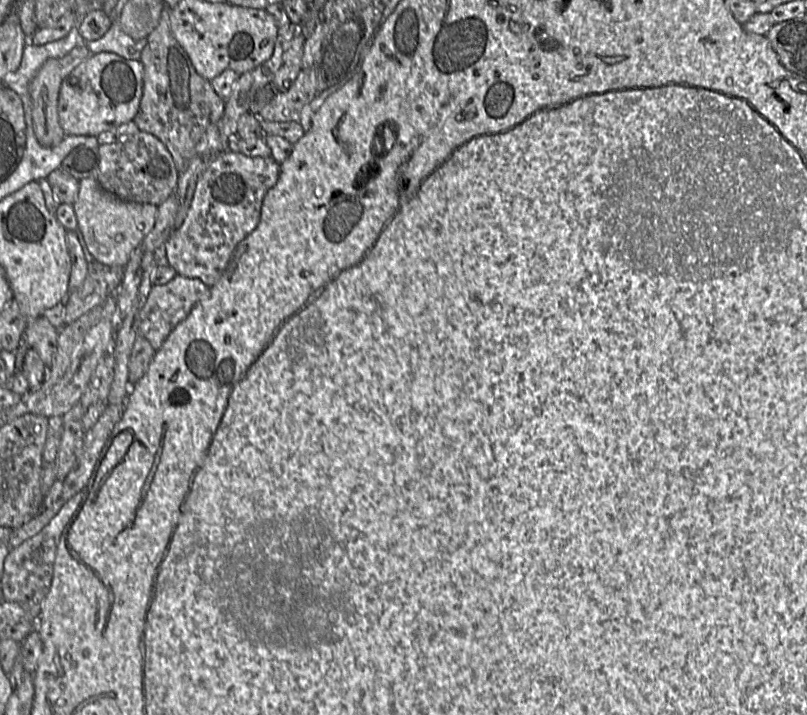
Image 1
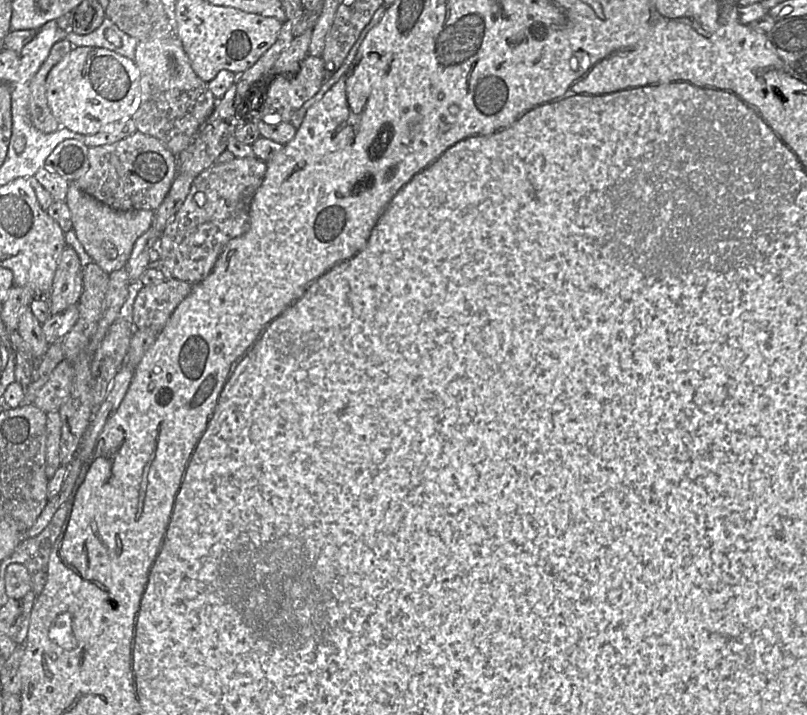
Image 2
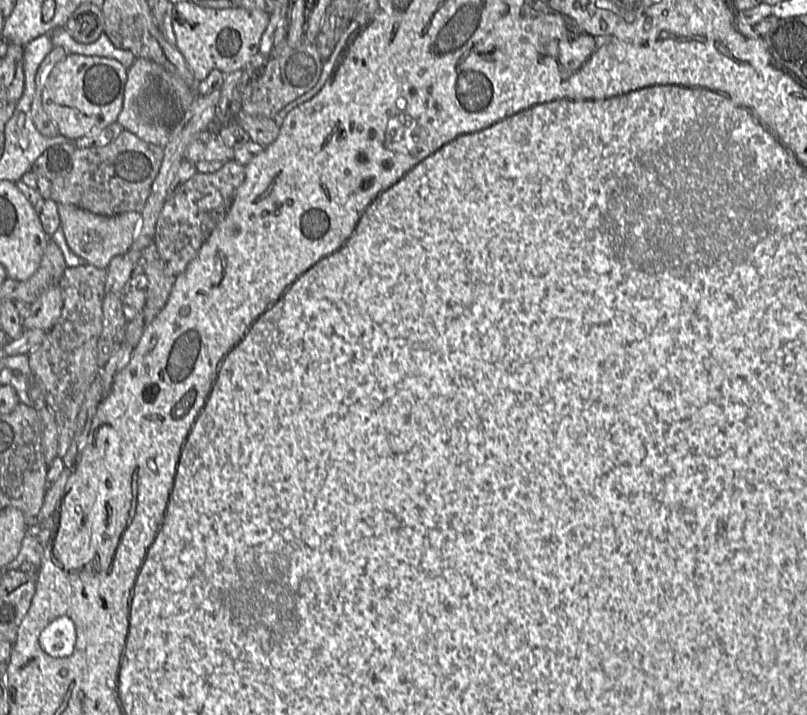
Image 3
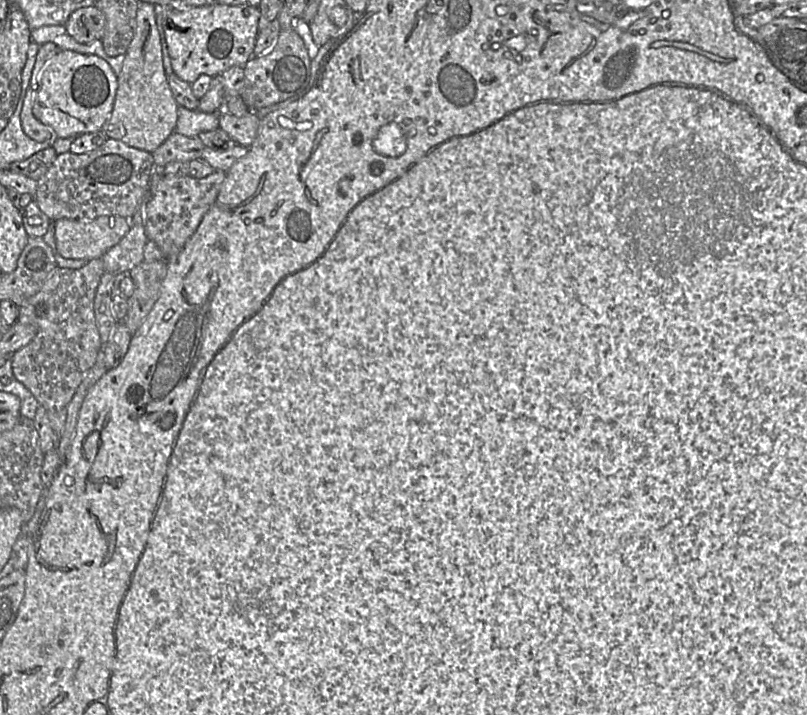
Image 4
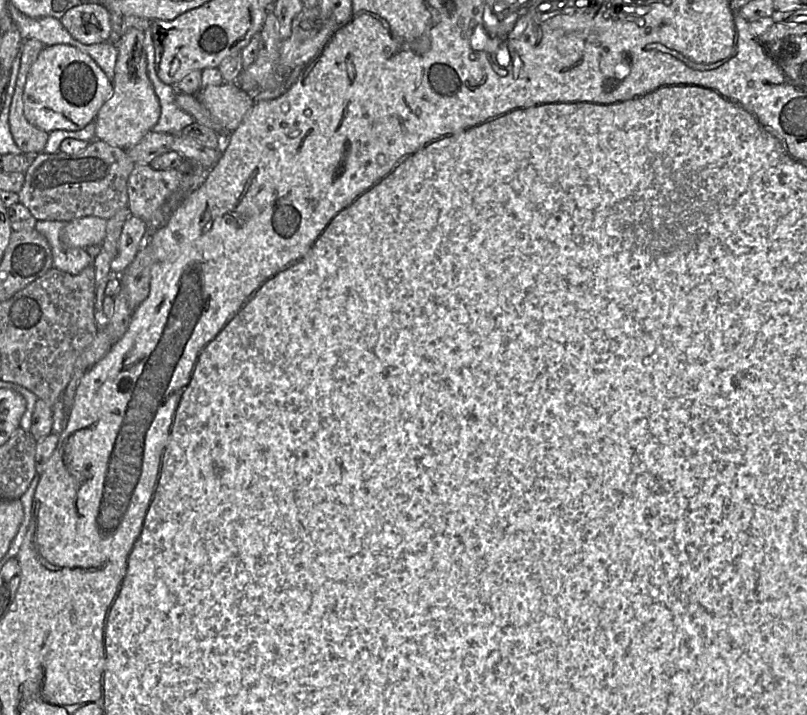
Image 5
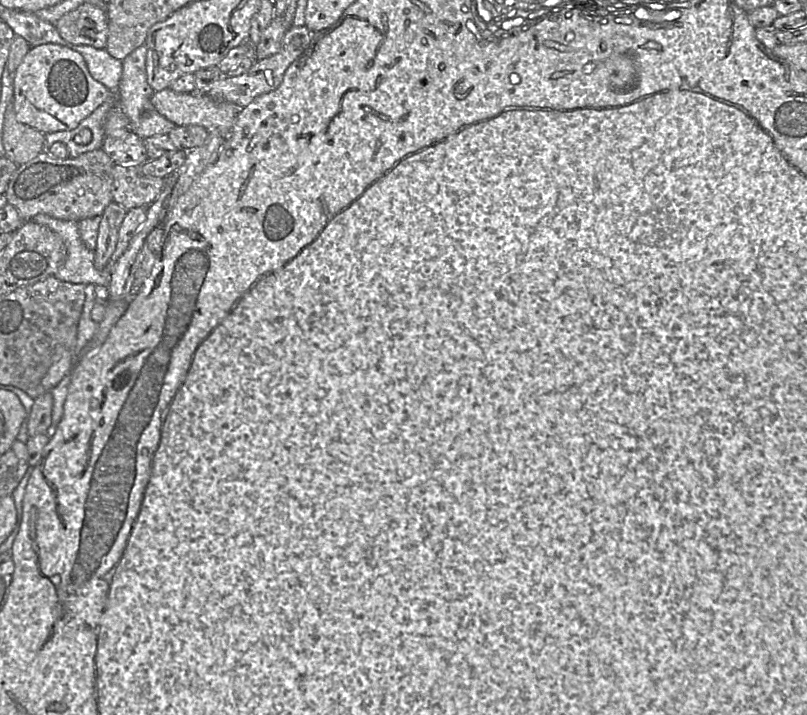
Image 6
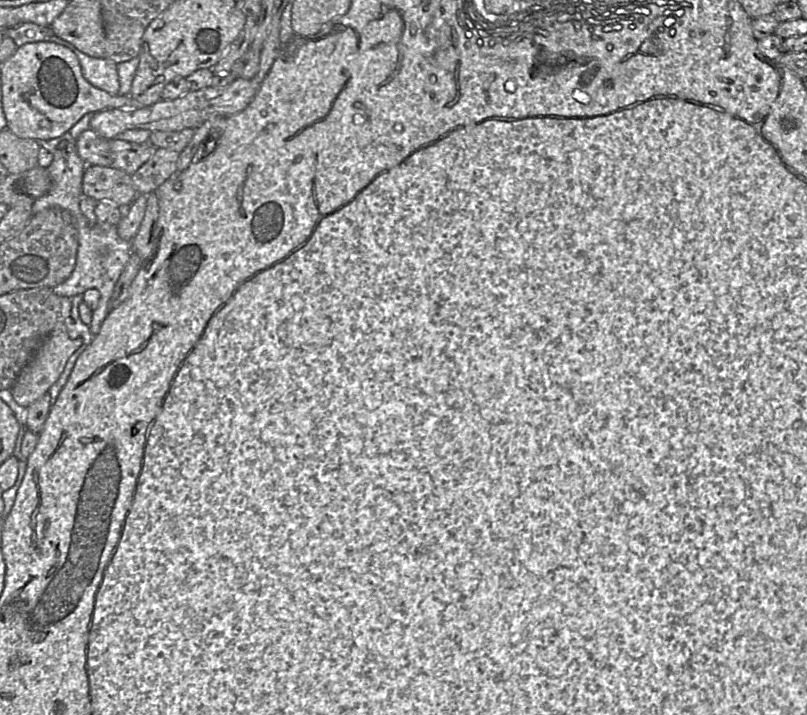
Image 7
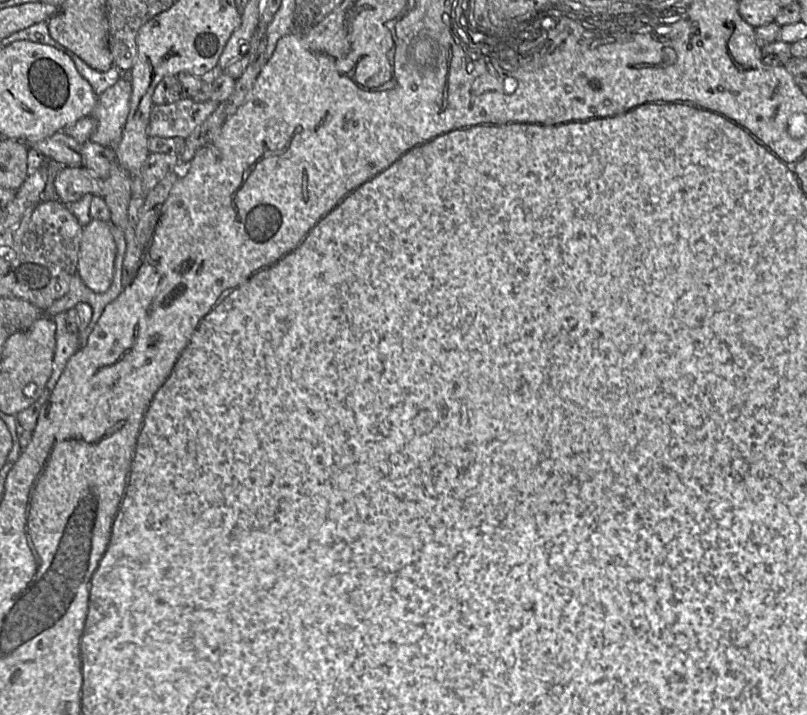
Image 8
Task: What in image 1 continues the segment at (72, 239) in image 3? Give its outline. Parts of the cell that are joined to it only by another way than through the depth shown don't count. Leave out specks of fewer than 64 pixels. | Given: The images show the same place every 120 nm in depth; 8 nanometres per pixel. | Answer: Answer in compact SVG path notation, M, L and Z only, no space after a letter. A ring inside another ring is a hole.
M95 178L79 180L79 193L72 204L77 226L86 246L95 260L106 265L125 266L132 251L143 243L153 229L157 215L157 205L123 201L104 190Z

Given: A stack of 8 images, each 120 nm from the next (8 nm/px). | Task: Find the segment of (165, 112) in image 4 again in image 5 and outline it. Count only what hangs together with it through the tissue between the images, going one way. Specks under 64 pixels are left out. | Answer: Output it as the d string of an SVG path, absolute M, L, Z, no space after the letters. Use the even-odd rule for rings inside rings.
M131 28L117 42L118 57L112 82L113 94L103 104L95 119L95 139L125 151L152 131L161 114L159 99L147 73L144 39L145 31Z

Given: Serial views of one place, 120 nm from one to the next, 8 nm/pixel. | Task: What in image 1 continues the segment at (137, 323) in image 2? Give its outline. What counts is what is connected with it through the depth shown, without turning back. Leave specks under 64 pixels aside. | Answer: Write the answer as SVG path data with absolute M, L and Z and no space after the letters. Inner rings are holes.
M179 274L166 284L153 285L140 311L139 333L147 338L155 350L158 350L167 336L188 316L192 308L209 294L209 291L210 287L200 279Z

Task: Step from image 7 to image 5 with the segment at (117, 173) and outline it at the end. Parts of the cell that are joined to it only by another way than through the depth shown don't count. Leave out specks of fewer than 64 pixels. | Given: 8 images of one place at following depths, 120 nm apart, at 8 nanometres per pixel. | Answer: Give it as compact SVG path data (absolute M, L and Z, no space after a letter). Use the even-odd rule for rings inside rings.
M135 164L128 178L128 207L131 216L142 219L148 232L167 221L163 206L178 189L183 175L177 169L155 171L149 165Z

